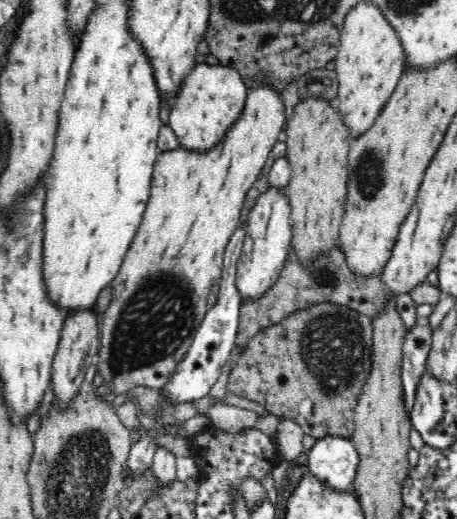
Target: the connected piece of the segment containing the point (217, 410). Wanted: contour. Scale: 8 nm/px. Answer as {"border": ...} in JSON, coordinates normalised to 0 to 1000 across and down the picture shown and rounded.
{"border":[[[468,776],[457,786],[460,811],[473,827],[514,838],[556,821],[567,803],[560,794],[523,788],[512,780]]]}

